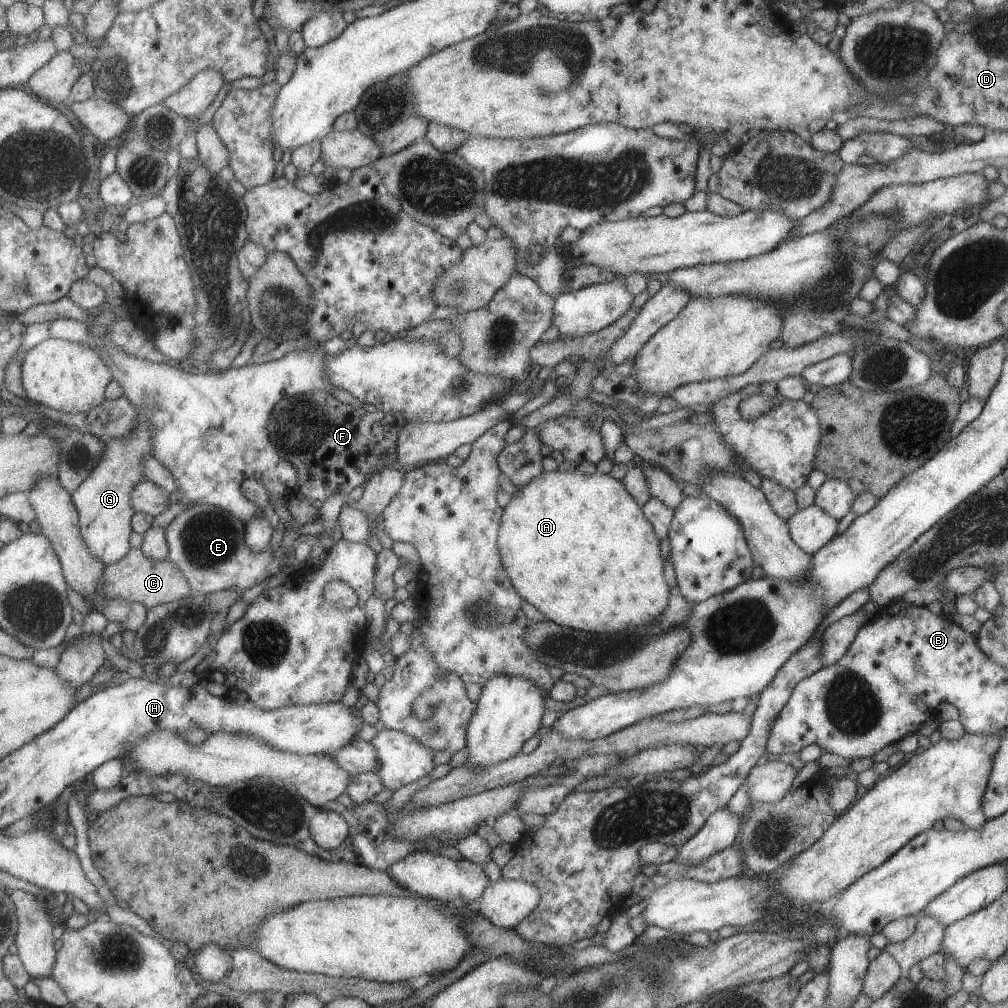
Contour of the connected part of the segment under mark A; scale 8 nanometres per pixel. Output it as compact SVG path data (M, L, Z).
M545 472L505 508L500 547L511 580L523 598L550 621L586 633L616 633L652 624L668 606L673 590L664 577L661 542L643 508L621 481L609 474Z

